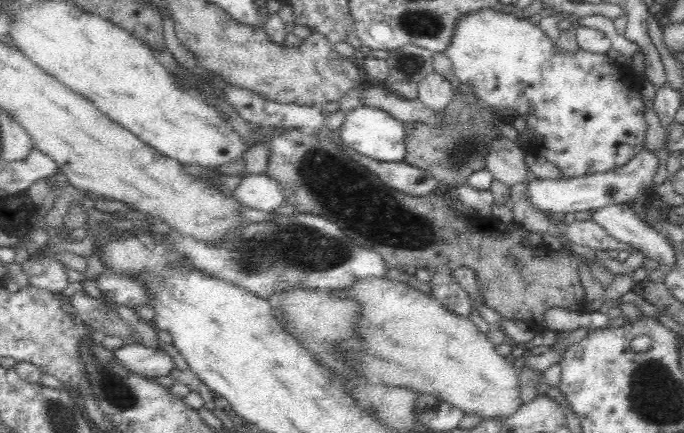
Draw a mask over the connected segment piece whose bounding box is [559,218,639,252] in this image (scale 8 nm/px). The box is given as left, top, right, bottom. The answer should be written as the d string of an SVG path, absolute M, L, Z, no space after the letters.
M576 218L571 224L564 224L559 227L560 237L564 236L566 240L579 244L580 246L588 246L594 250L629 250L638 252L636 248L632 248L629 244L617 241L606 233L606 229L602 225L592 221L591 218L580 220Z

